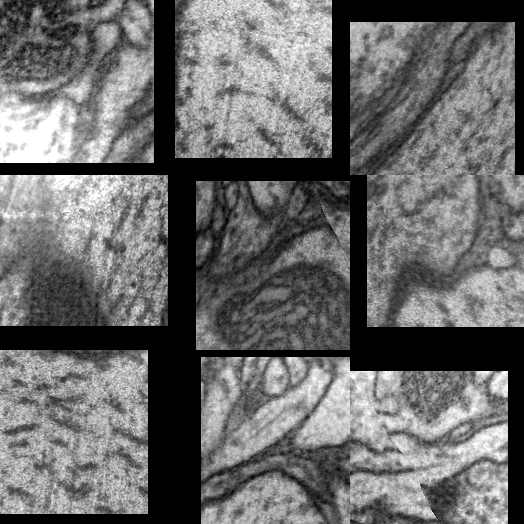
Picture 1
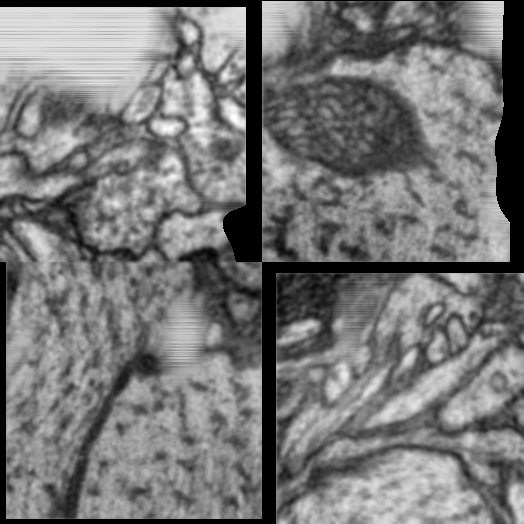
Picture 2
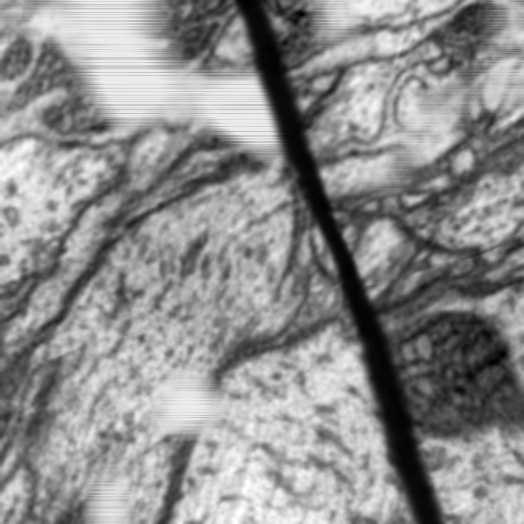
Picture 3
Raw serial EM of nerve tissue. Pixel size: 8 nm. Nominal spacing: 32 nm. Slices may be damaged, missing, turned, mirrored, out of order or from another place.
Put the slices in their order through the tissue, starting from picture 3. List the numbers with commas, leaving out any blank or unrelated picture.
3, 2, 1

